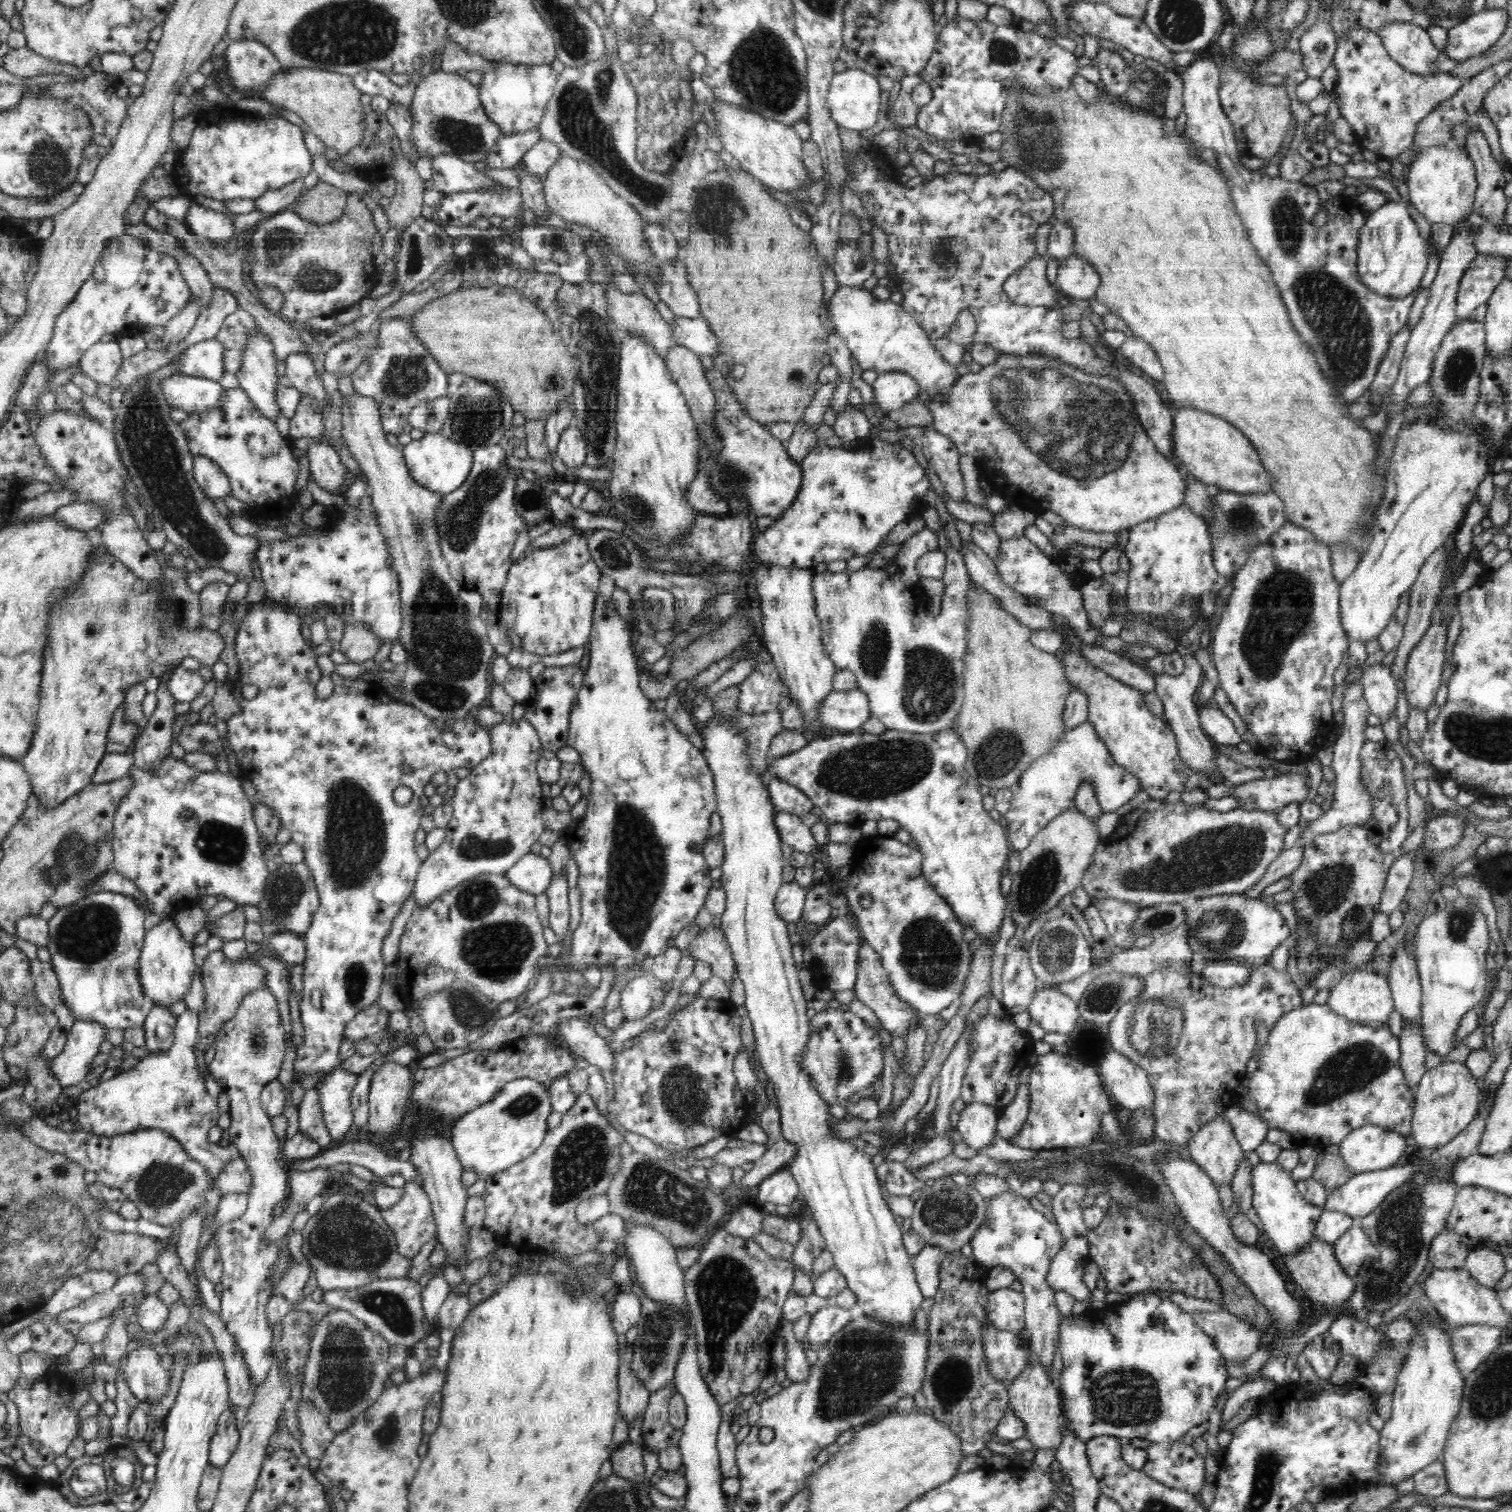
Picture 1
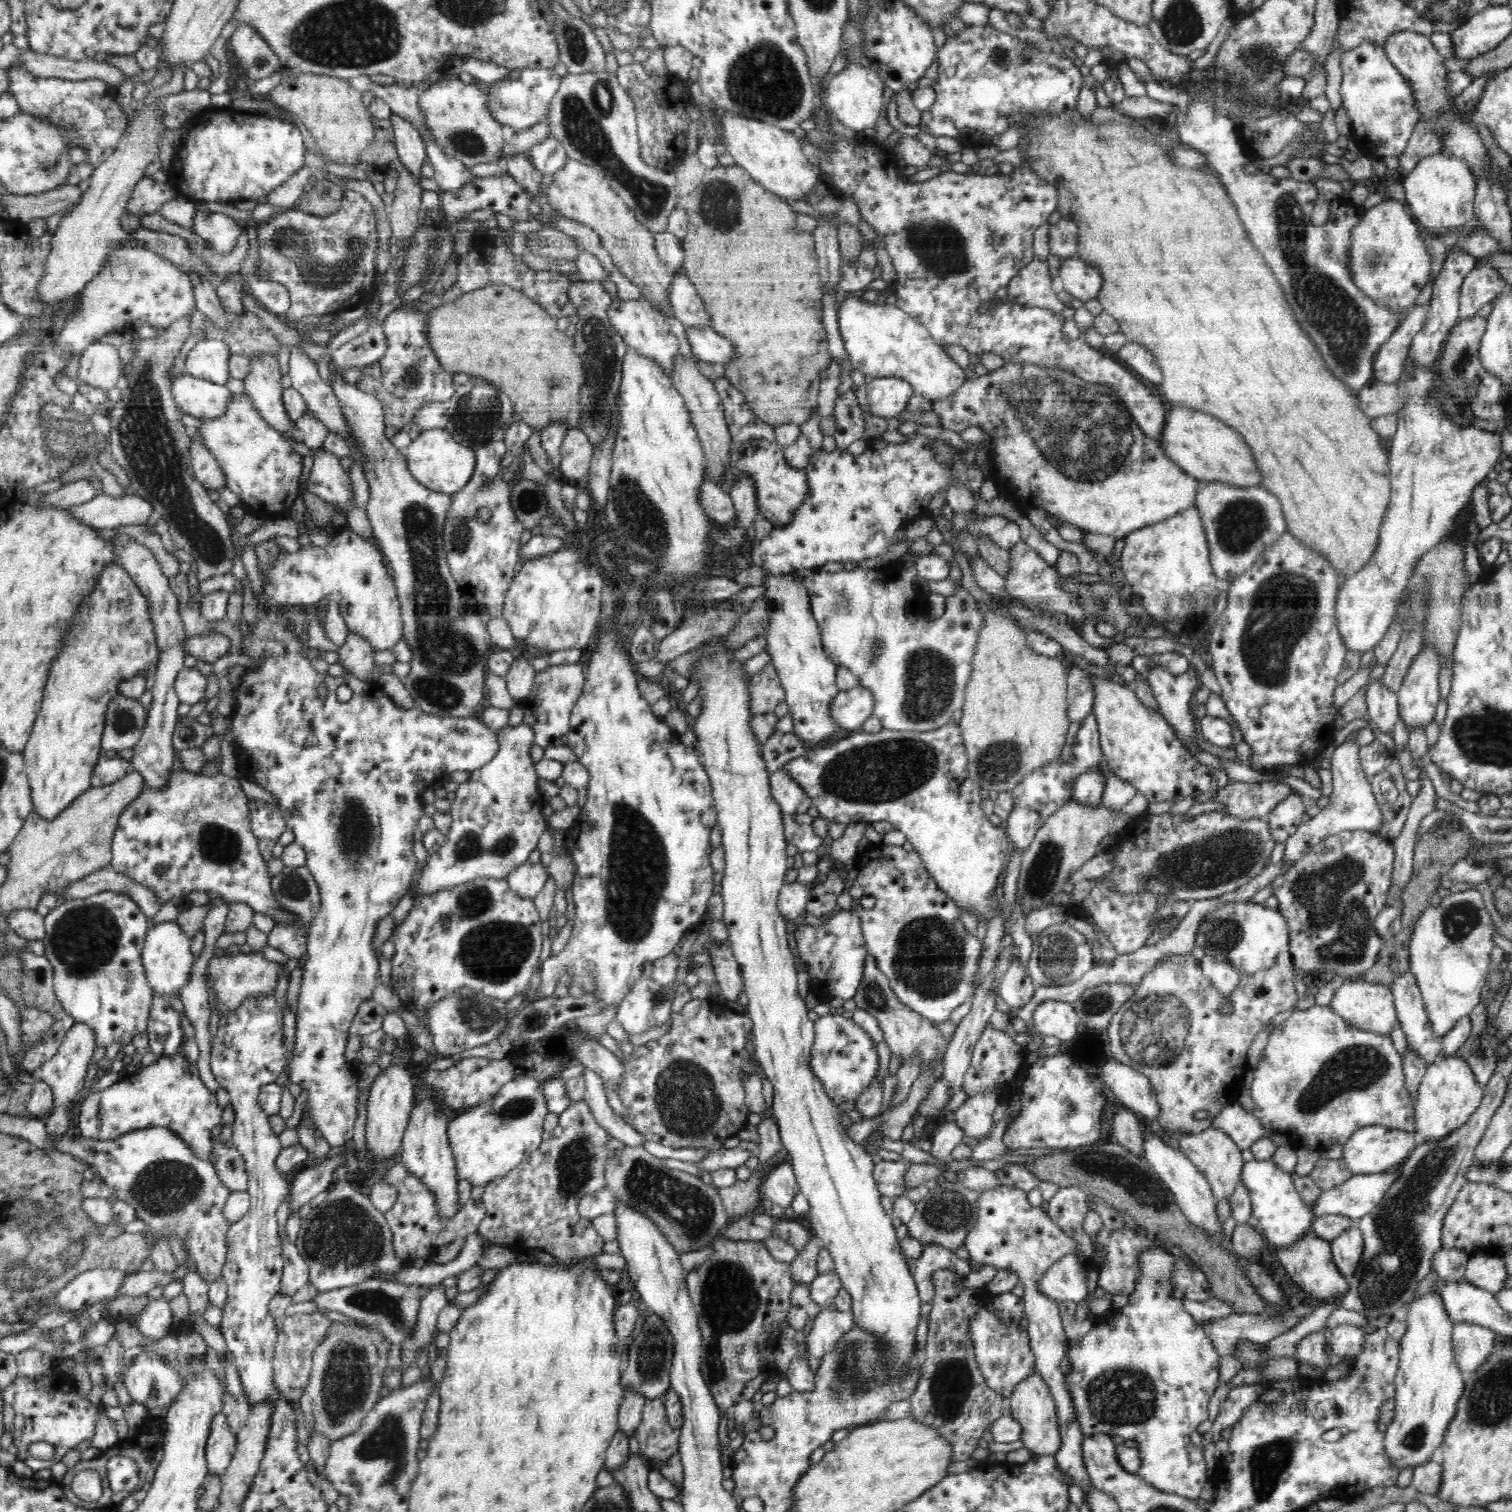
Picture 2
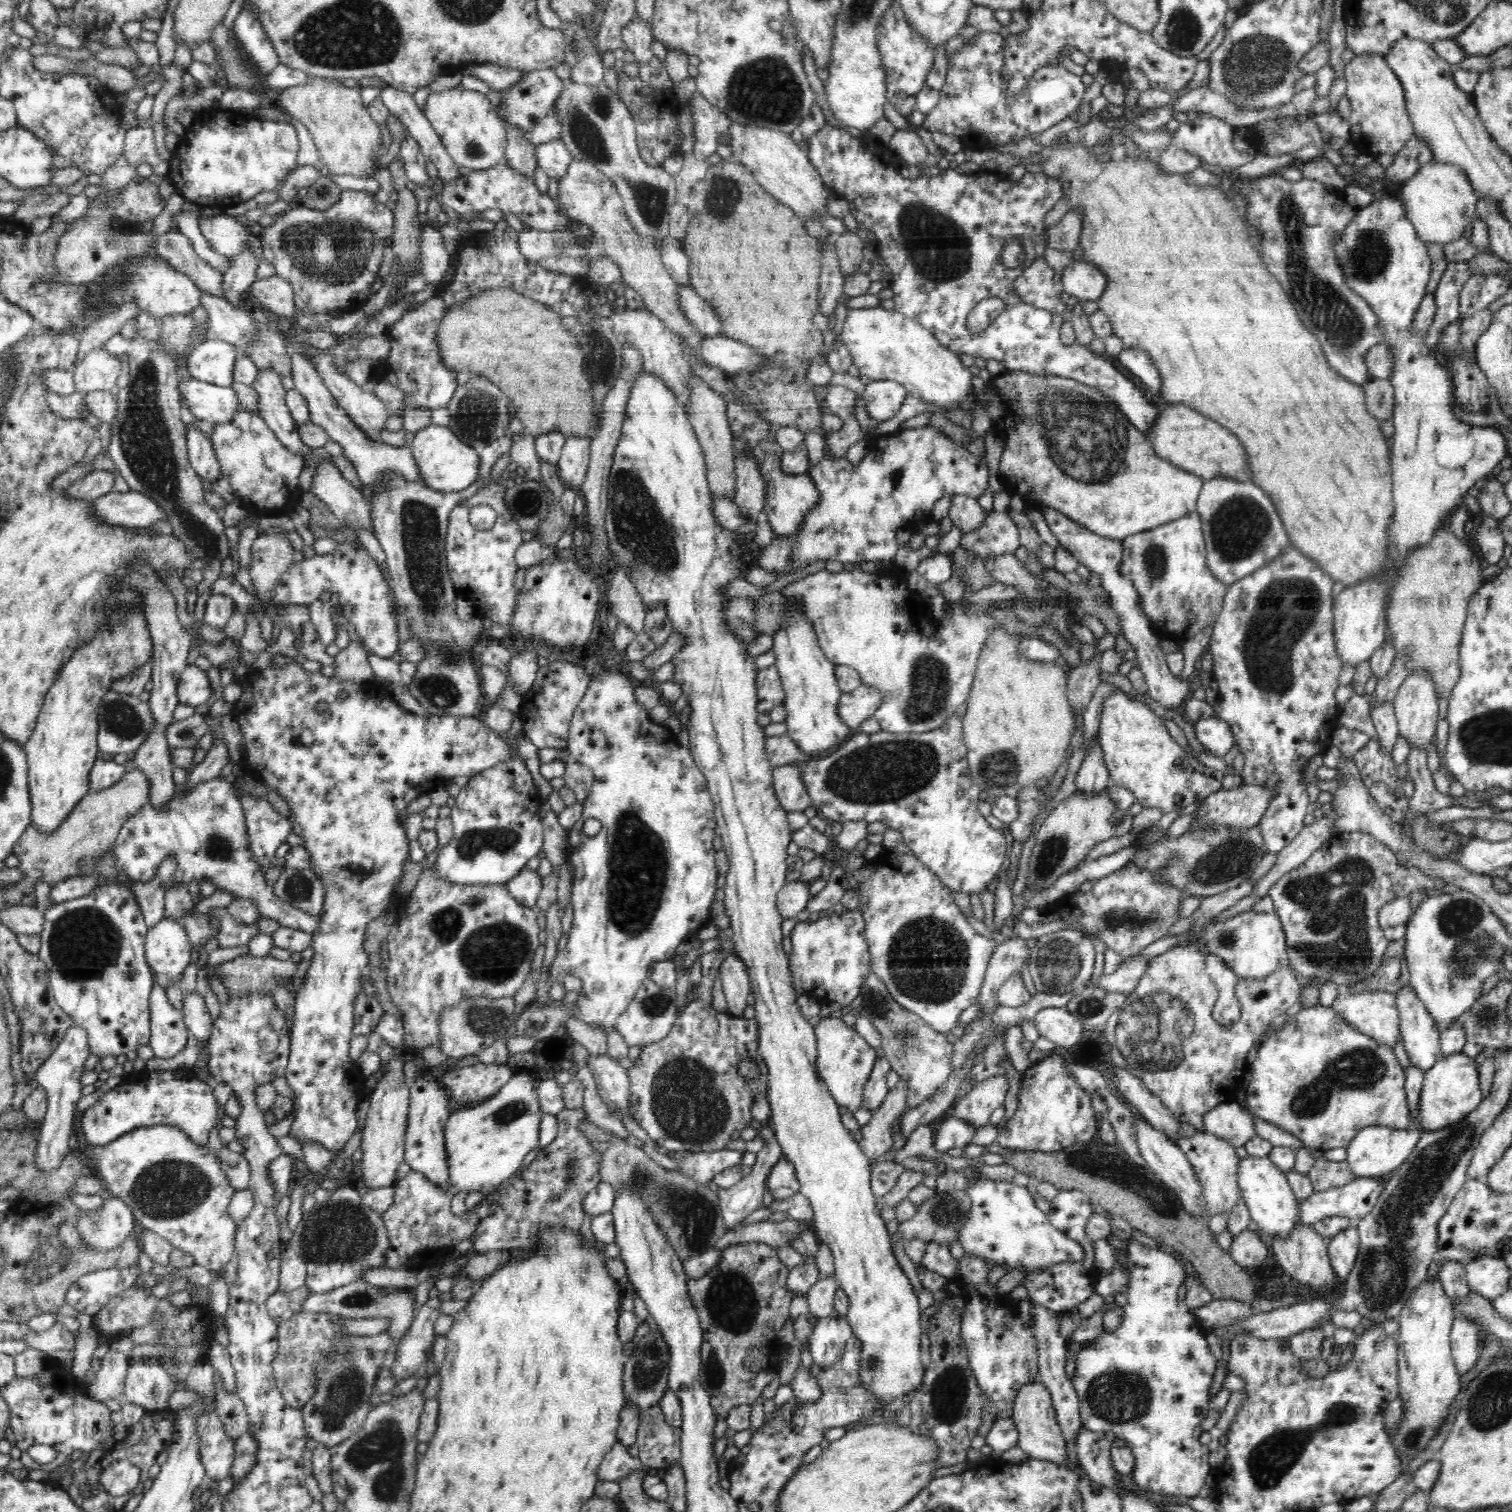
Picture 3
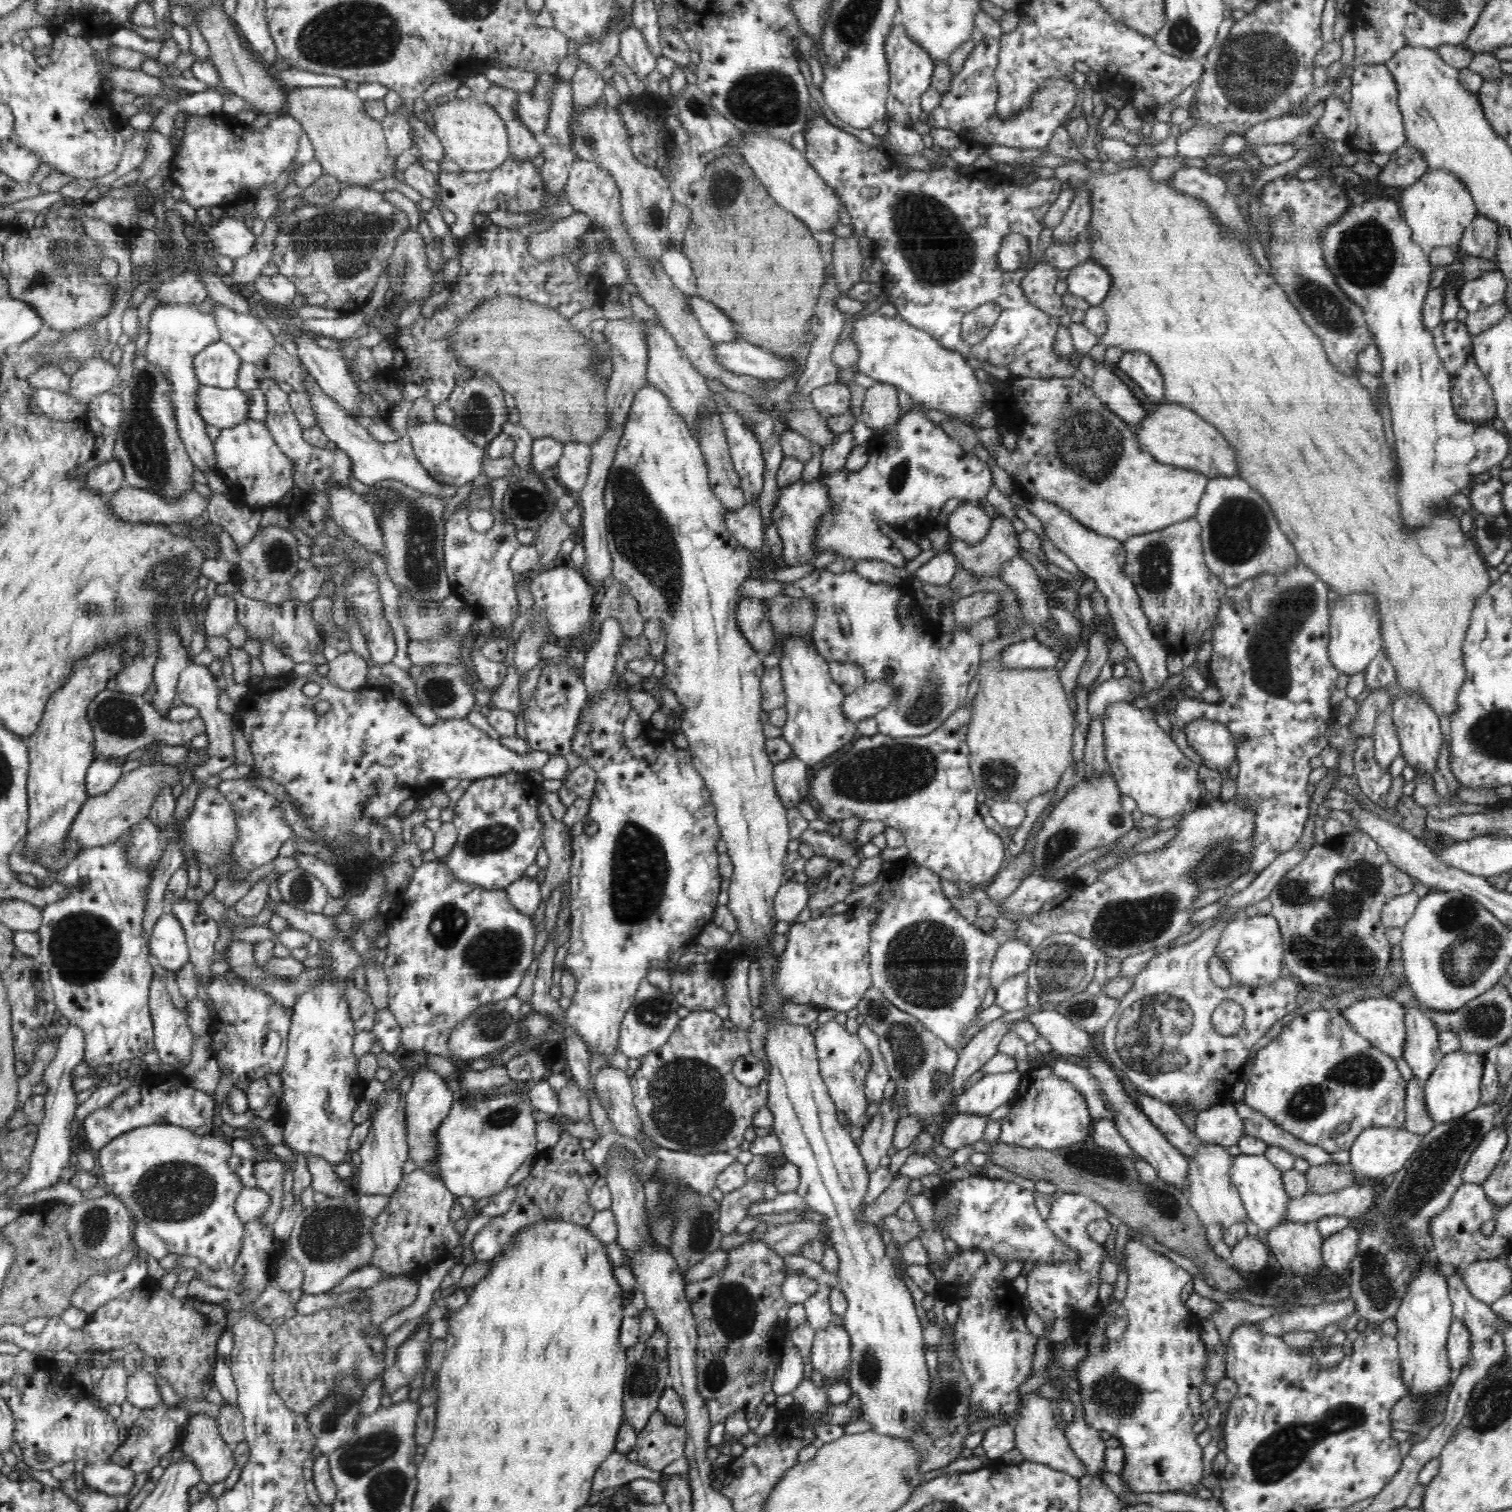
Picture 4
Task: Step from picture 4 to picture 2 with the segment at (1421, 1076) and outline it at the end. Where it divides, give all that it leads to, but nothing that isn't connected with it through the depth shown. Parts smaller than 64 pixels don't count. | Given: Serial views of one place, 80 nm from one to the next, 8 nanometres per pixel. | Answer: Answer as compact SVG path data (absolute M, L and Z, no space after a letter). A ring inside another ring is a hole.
M1409 969L1396 976L1391 991L1407 1048L1421 1056L1426 1064L1434 1063L1441 1052L1441 1039L1430 1027L1419 986Z

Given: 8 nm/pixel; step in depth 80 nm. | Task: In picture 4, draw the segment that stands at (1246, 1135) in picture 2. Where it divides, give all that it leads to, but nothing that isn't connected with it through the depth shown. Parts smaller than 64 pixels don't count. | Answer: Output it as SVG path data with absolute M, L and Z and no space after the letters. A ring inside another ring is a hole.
M1234 1102L1224 1105L1214 1104L1214 1106L1197 1114L1195 1122L1195 1134L1203 1142L1210 1144L1220 1144L1224 1148L1237 1144L1238 1140L1245 1134L1245 1126L1240 1115L1236 1112Z

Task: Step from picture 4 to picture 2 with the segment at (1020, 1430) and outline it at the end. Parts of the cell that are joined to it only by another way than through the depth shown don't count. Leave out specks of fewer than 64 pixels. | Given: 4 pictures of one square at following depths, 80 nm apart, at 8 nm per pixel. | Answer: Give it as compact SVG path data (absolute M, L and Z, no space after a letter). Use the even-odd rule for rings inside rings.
M1035 1371L1026 1376L1020 1384L1016 1384L1014 1392L1008 1399L1008 1412L1022 1427L1021 1440L1024 1448L1028 1448L1033 1455L1055 1456L1061 1447L1061 1431L1057 1419L1055 1400L1051 1395L1049 1386L1041 1375Z

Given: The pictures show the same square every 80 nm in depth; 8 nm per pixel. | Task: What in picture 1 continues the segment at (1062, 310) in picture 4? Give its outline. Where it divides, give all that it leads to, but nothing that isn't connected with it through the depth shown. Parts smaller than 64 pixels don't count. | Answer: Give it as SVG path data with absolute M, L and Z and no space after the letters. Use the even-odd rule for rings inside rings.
M1048 254L1035 255L1022 269L1004 282L1004 292L1017 306L1059 308L1059 289L1048 282Z

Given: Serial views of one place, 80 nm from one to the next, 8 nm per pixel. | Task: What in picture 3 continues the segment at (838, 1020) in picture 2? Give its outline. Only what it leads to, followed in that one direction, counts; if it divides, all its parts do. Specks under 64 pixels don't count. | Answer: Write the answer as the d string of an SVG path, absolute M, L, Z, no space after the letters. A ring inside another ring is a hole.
M828 1017L821 1019L815 1026L817 1040L816 1069L834 1097L836 1104L846 1106L848 1112L854 1114L862 1108L863 1088L874 1068L878 1058L876 1049L872 1048L860 1035L859 1032L848 1027L841 1018Z

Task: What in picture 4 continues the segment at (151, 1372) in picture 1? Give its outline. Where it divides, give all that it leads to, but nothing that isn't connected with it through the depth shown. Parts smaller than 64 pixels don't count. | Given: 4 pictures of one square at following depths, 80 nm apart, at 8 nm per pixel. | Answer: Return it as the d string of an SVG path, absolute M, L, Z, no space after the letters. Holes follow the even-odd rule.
M144 1369L136 1371L127 1379L127 1401L140 1409L149 1409L162 1403L154 1375Z

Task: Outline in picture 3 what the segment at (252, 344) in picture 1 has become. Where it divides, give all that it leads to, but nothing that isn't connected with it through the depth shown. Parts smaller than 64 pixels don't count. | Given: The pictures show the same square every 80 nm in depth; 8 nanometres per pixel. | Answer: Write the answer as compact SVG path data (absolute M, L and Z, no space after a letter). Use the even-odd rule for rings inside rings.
M259 370L256 382L252 384L258 393L258 412L277 439L297 457L302 457L305 466L316 471L322 459L316 459L298 433L299 424L292 417L282 385L281 376L273 370Z

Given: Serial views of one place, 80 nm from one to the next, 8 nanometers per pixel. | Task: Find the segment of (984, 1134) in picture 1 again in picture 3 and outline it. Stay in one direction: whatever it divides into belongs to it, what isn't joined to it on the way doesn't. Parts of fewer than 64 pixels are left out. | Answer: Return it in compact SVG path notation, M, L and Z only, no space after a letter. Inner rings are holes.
M1007 1075L993 1076L966 1088L955 1102L952 1116L976 1126L979 1130L990 1124L990 1115L1004 1104L1010 1081Z

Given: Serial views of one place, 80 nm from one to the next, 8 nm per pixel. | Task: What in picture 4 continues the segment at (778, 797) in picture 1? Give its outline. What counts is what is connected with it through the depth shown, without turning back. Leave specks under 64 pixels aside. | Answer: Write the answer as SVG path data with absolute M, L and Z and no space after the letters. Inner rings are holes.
M788 758L784 762L773 765L773 781L780 800L788 810L795 808L798 802L807 800L808 766L799 759Z

